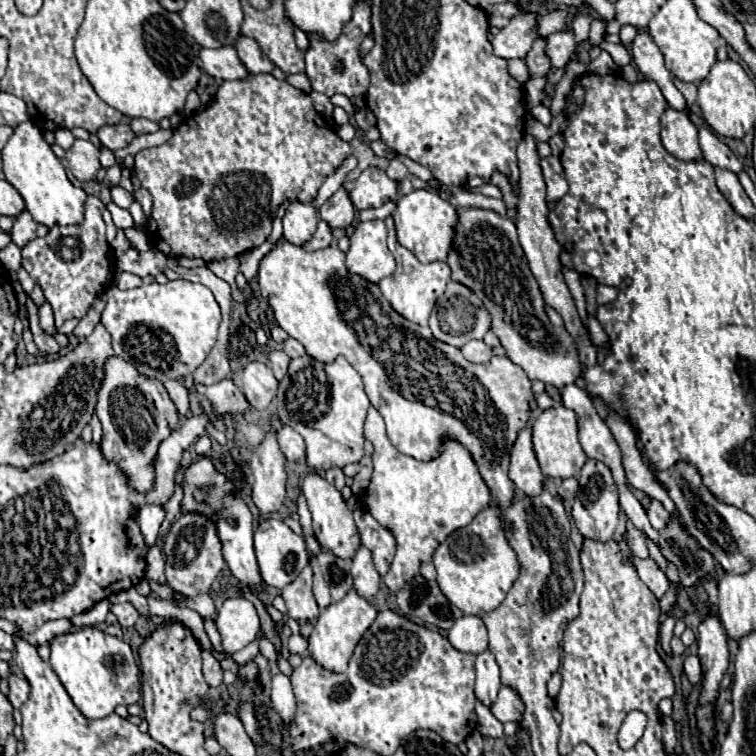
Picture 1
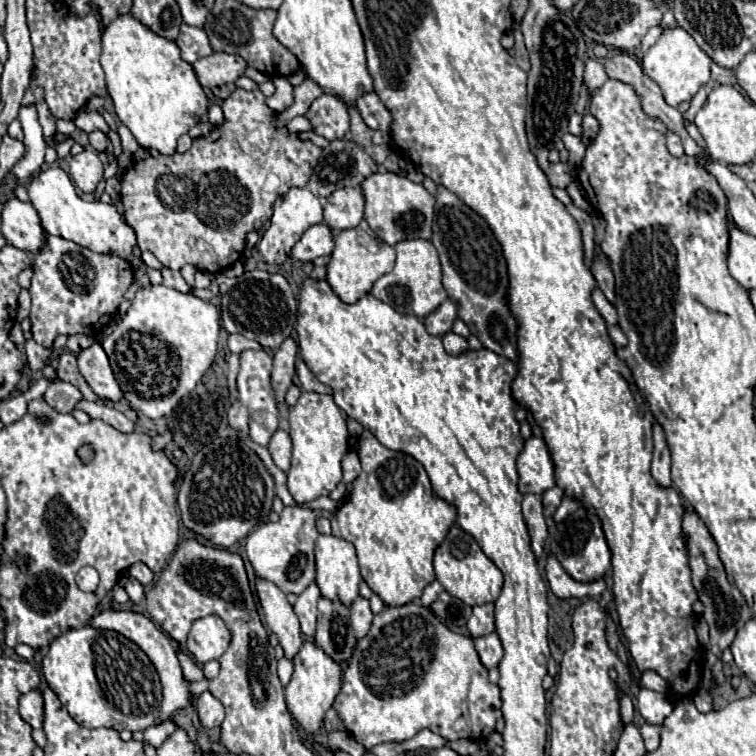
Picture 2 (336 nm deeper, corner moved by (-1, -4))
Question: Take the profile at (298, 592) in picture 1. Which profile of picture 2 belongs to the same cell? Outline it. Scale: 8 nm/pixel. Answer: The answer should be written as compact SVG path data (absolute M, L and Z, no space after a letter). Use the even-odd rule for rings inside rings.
M311 583L299 597L297 603L293 605L295 615L299 617L301 631L305 633L307 639L313 639L315 635L315 621L317 621L317 601L321 597L321 591L315 583Z

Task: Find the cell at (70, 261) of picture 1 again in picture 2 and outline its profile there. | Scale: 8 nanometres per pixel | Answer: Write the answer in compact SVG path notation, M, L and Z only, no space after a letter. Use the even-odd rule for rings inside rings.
M47 235L45 247L33 261L31 279L31 333L35 343L51 347L57 335L91 335L95 337L115 315L125 291L133 283L133 267L115 255L93 253L73 241Z

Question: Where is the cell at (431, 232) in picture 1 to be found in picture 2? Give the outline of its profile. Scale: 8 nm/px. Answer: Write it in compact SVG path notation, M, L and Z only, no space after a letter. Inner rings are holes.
M385 171L373 173L369 179L363 179L361 191L365 197L365 221L371 231L381 237L385 243L395 245L405 239L431 239L431 221L433 221L433 205L435 197L427 193L421 183L413 183L403 175Z

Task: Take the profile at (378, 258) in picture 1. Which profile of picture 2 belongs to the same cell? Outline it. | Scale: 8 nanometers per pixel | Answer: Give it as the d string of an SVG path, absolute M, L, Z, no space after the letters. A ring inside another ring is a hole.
M361 221L357 227L353 229L345 229L339 235L333 237L335 241L335 249L331 253L331 259L327 263L327 277L325 281L333 287L333 291L337 293L337 297L345 303L355 303L357 299L361 299L361 295L369 293L373 283L389 273L393 269L395 263L395 249L391 245L387 245L385 241L381 241L365 221Z

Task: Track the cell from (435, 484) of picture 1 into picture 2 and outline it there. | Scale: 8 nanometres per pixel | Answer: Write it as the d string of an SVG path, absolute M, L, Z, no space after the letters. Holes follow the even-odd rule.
M363 431L357 449L361 461L361 475L353 481L353 491L349 499L333 513L331 533L355 545L359 567L365 583L375 595L389 607L407 605L423 595L423 589L435 581L433 573L433 553L437 545L445 539L449 527L455 523L455 509L447 501L439 499L429 483L429 477L419 461L401 451L391 451L383 447L371 431Z

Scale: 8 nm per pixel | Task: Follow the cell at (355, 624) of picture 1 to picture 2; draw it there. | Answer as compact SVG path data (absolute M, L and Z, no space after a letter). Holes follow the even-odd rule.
M305 641L301 651L293 657L293 675L285 687L285 701L293 719L309 735L317 735L327 709L333 705L337 693L341 691L341 665L327 657L313 641Z

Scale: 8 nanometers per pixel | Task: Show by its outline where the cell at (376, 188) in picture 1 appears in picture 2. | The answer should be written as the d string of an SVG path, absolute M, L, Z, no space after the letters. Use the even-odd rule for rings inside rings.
M359 187L337 189L327 197L327 203L323 207L323 221L335 231L357 227L363 219L363 207L365 197Z

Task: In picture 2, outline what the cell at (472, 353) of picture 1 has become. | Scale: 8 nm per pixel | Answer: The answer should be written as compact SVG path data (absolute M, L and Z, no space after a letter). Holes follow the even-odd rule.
M453 331L445 333L445 335L441 337L441 341L443 341L443 347L445 347L445 351L447 351L449 355L459 355L459 353L467 351L467 347L469 347L469 345L467 345L467 339L455 335Z

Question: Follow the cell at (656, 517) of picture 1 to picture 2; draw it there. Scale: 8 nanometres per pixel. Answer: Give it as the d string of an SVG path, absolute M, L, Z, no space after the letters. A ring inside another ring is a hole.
M655 421L653 423L653 443L655 443L655 449L653 449L653 461L651 461L651 473L653 477L657 479L659 485L663 487L671 487L671 457L669 457L669 447L665 443L665 433L663 433L663 427Z

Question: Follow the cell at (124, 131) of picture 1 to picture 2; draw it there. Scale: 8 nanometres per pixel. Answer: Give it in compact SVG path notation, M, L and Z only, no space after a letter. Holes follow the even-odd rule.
M101 131L89 133L89 143L91 143L91 147L93 147L95 151L107 151L107 147L109 147L109 139L107 139L107 135L101 133Z

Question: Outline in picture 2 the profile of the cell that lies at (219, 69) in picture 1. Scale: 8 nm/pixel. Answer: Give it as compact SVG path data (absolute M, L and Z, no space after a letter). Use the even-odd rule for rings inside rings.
M183 23L177 41L179 41L177 45L179 45L179 49L181 49L181 57L183 57L187 63L195 63L197 59L207 57L207 55L213 53L205 31L199 29L199 27L191 27L191 25L185 25L185 23Z

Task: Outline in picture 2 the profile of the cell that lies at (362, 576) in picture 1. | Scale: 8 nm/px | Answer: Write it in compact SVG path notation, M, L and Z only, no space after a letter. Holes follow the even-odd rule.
M359 597L353 605L351 605L351 625L353 625L353 633L357 639L365 637L369 627L373 621L373 613L369 609L369 601Z

